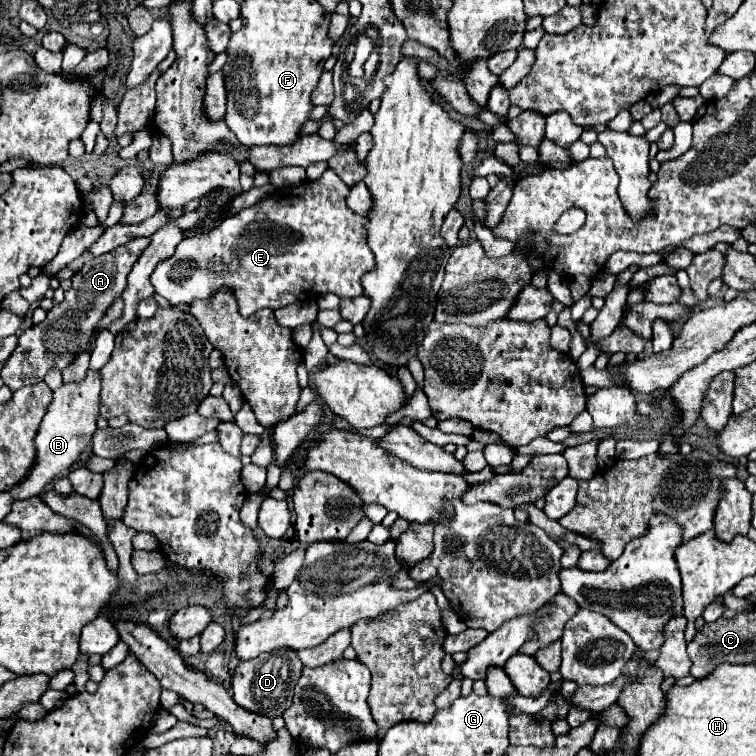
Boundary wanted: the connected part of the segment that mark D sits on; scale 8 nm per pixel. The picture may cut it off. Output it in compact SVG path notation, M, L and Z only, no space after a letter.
M280 648L282 654L260 654L254 660L242 660L234 668L234 678L232 678L232 694L234 702L240 704L242 708L276 718L282 716L286 708L292 706L292 696L294 696L294 684L302 676L304 664L300 662L296 650L292 648Z

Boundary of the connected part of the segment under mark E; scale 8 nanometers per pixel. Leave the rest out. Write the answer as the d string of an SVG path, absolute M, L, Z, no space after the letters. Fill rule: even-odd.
M326 170L318 180L280 188L254 206L228 216L206 236L182 240L176 246L174 256L162 260L152 272L152 286L174 306L188 304L194 298L208 298L220 286L230 286L234 288L240 302L240 314L246 318L262 308L276 310L286 304L298 302L300 298L310 300L326 292L332 292L340 298L362 296L364 288L360 280L374 268L376 260L366 240L368 218L354 214L346 206L348 194L350 188L332 170Z

